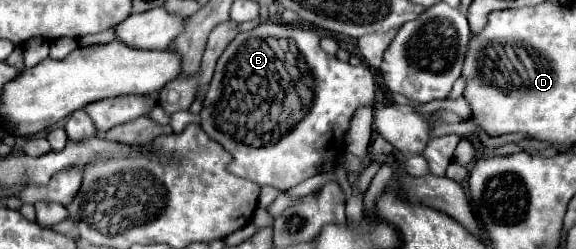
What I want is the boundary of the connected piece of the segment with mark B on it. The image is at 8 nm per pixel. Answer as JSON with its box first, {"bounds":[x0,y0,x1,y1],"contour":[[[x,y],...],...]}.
{"bounds":[201,21,375,191],"contour":[[[263,21],[255,29],[239,33],[217,61],[215,75],[203,101],[201,127],[233,155],[227,167],[233,175],[261,187],[271,185],[285,191],[317,175],[325,161],[335,159],[343,151],[343,137],[353,113],[361,105],[371,105],[373,97],[375,79],[369,67],[353,67],[337,57],[329,57],[319,47],[319,35],[315,31]]]}

